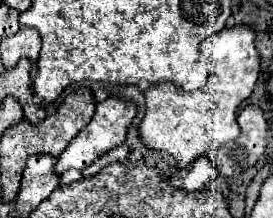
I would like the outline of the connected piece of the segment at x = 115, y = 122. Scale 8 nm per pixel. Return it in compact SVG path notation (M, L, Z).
M107 97L105 101L99 101L97 103L97 109L95 109L95 115L93 119L89 121L89 125L67 145L67 149L59 155L59 161L55 165L55 171L61 175L63 171L67 169L79 169L83 171L87 165L91 165L101 153L121 145L127 137L127 129L131 125L131 121L135 119L137 115L137 105L123 99L123 97Z

